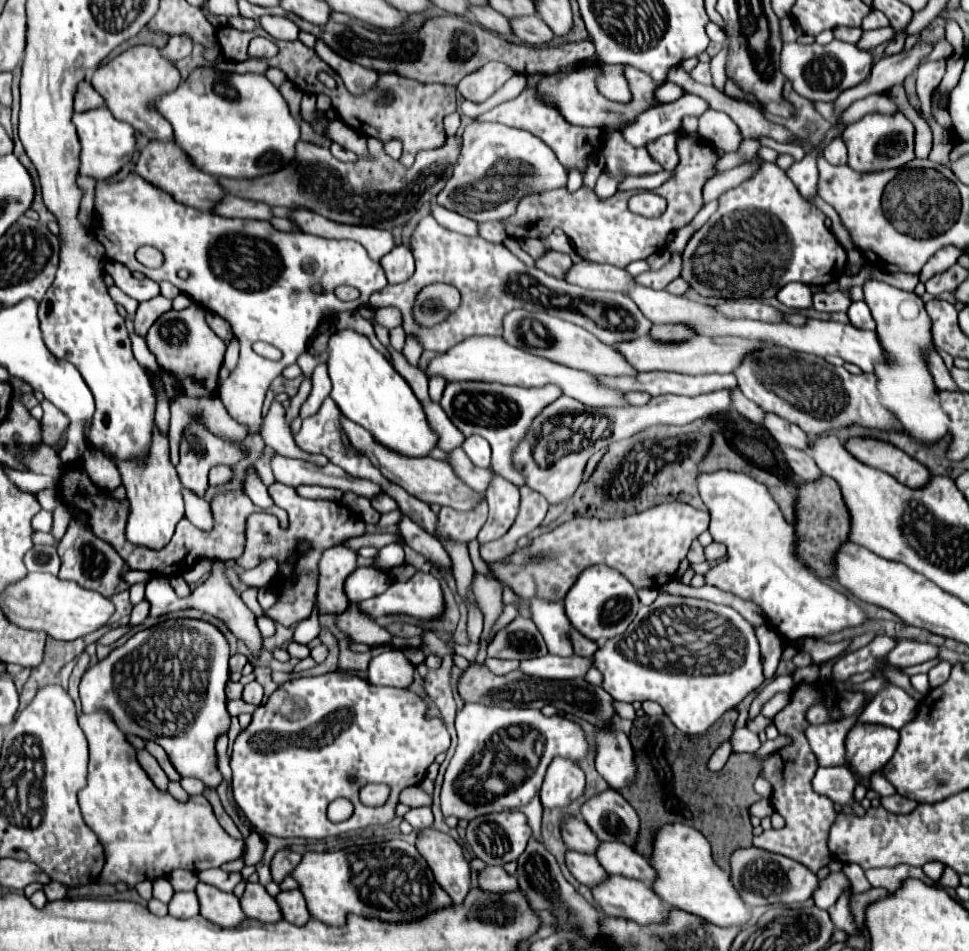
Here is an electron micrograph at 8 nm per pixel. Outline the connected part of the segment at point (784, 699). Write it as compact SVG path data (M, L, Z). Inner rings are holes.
M778 692L770 702L766 702L766 706L762 708L762 714L766 718L774 718L788 702L790 702L790 694L788 692Z

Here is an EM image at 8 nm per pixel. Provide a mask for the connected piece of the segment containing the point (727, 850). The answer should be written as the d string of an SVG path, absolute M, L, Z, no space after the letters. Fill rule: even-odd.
M736 708L726 712L712 728L708 728L700 736L688 736L688 734L680 732L666 714L636 716L636 720L632 722L632 730L630 730L630 742L634 748L634 760L636 760L636 772L638 774L636 774L634 784L620 790L620 794L630 802L630 806L636 810L636 814L640 818L640 830L638 830L636 846L634 846L634 850L638 854L650 858L652 836L654 836L652 832L654 832L654 828L658 828L660 824L666 824L666 822L684 822L684 824L700 830L712 846L714 862L726 872L728 872L728 858L730 858L732 850L752 846L752 824L750 824L750 816L748 816L748 806L752 802L760 800L760 796L754 792L752 784L758 778L762 760L754 760L752 754L732 754L728 758L724 770L720 770L720 772L708 772L706 770L706 762L712 756L712 752L722 742L726 742L730 738L730 734L734 730L736 716L738 716Z

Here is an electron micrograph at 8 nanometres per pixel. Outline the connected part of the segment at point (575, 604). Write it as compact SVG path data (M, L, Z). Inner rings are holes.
M596 564L592 568L586 568L564 598L564 610L568 614L570 624L580 634L584 634L594 642L606 642L608 638L622 634L634 620L638 608L640 600L636 588L624 574L606 564Z

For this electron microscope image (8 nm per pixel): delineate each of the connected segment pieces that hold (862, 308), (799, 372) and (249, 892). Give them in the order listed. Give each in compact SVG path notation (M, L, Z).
M854 302L848 308L848 316L850 316L852 326L856 326L856 328L862 328L862 330L874 330L876 328L876 322L874 322L866 302Z
M764 346L762 350L754 350L752 354L744 356L740 366L736 366L732 374L736 376L738 388L742 390L746 398L756 402L762 410L774 412L780 418L800 426L808 434L822 434L822 432L848 426L848 424L864 424L864 426L874 426L880 430L890 430L890 428L900 430L900 424L896 422L896 418L892 418L892 414L888 414L888 410L880 406L880 396L876 390L876 376L872 374L854 376L846 368L836 368L820 356L800 354L788 348L780 348L780 346Z
M246 884L246 890L240 898L240 906L248 918L256 918L260 922L278 922L282 914L276 906L276 900L264 890L262 884Z

